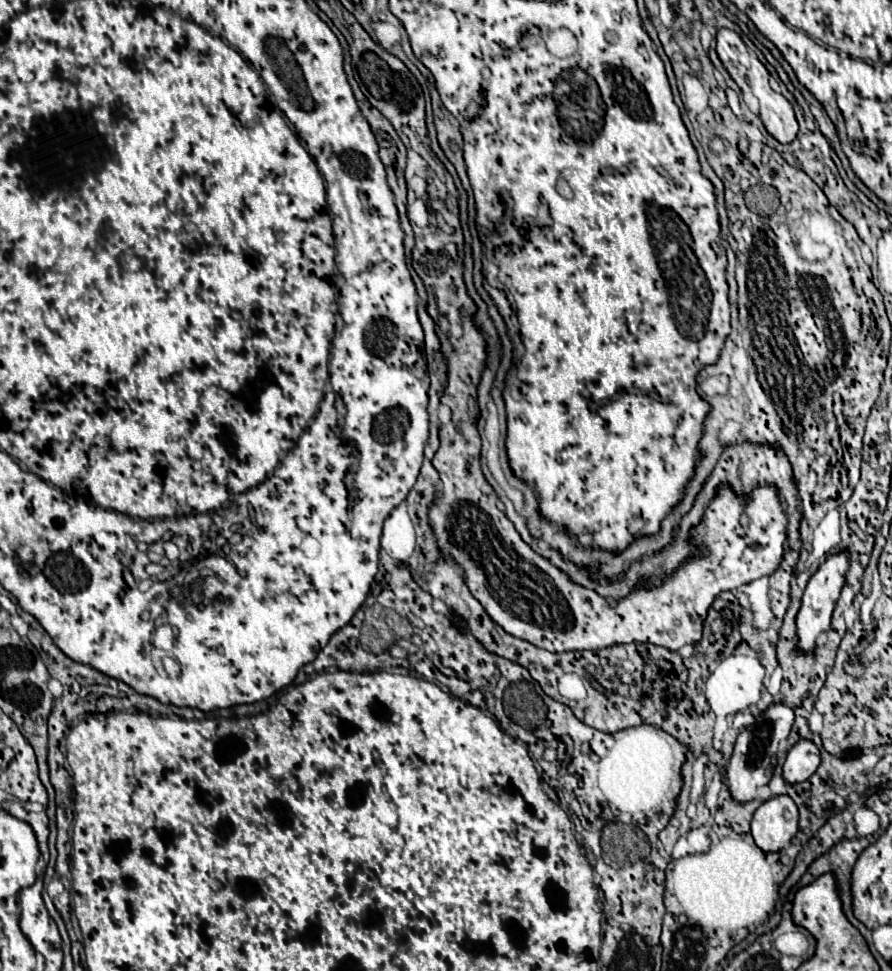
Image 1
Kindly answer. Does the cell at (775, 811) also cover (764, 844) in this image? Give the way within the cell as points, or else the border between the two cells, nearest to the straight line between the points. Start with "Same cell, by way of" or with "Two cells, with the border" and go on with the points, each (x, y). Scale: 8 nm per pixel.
Same cell, by way of (766, 819)

